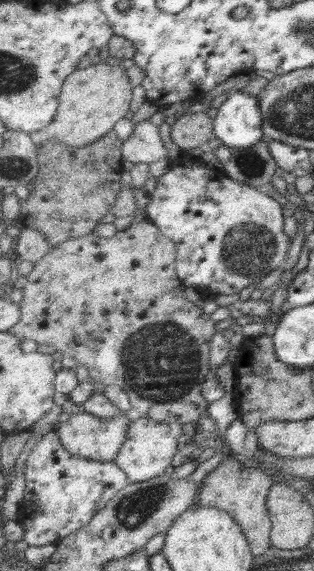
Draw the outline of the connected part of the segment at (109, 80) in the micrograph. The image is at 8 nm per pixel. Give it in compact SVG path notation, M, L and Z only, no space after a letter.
M101 61L85 69L78 69L70 75L61 94L58 116L50 127L33 132L33 141L42 145L49 140L59 140L66 142L68 146L78 147L91 145L114 131L114 126L130 114L134 102L134 86L126 69Z

